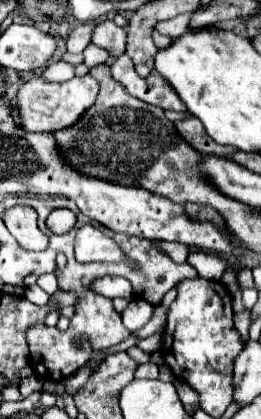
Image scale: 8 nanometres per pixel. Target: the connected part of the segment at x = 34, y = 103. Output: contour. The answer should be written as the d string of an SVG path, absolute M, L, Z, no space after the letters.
M91 75L85 77L73 77L63 83L51 83L41 77L29 79L25 85L19 87L17 101L19 101L19 111L23 119L23 129L27 131L59 131L65 129L67 125L77 123L85 109L89 109L99 93L99 85Z

